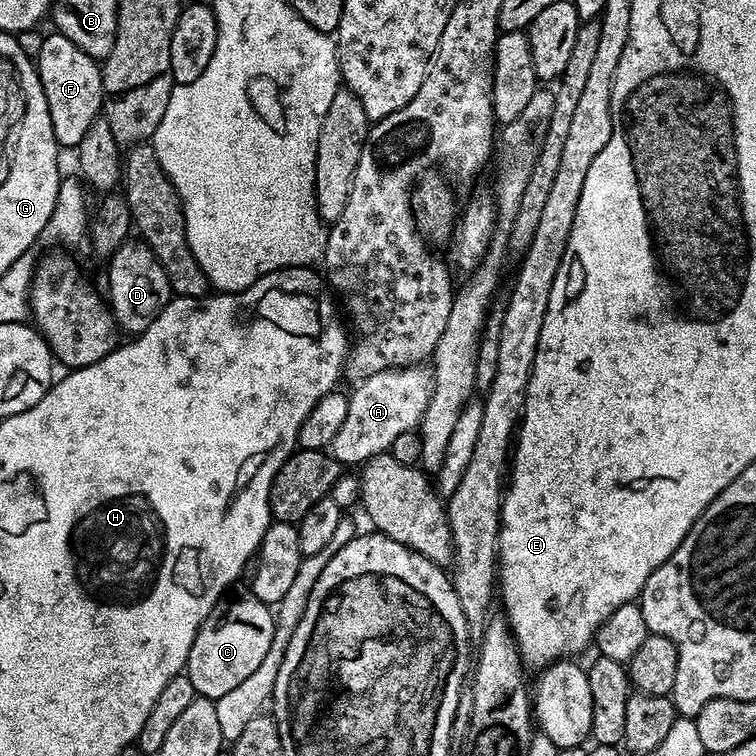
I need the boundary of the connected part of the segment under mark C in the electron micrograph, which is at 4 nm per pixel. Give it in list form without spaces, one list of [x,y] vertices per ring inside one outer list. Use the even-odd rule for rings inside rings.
[[[248,590],[241,596],[231,596],[221,599],[204,619],[194,638],[194,646],[190,646],[186,674],[190,682],[194,682],[197,697],[205,700],[216,701],[239,686],[260,665],[262,658],[266,658],[266,650],[270,650],[274,638],[276,618],[269,605]]]

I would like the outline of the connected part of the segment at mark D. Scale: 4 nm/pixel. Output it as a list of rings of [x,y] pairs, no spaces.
[[[132,238],[125,242],[107,261],[108,292],[106,300],[112,309],[112,316],[124,334],[139,334],[145,332],[158,318],[158,314],[174,293],[166,278],[166,270],[158,262],[158,258],[148,249],[148,245],[139,239]]]

